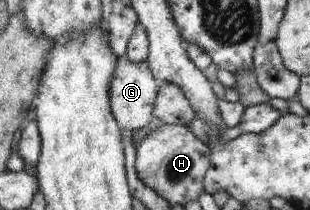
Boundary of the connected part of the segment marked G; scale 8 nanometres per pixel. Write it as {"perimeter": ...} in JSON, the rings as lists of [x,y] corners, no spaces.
{"perimeter":[[[120,56],[117,58],[117,68],[114,72],[113,80],[111,81],[110,88],[110,104],[114,118],[126,132],[134,132],[134,130],[140,130],[147,127],[152,120],[153,108],[156,104],[157,93],[160,92],[159,82],[153,77],[153,73],[146,61],[141,63],[130,62],[130,59],[126,56]]]}

